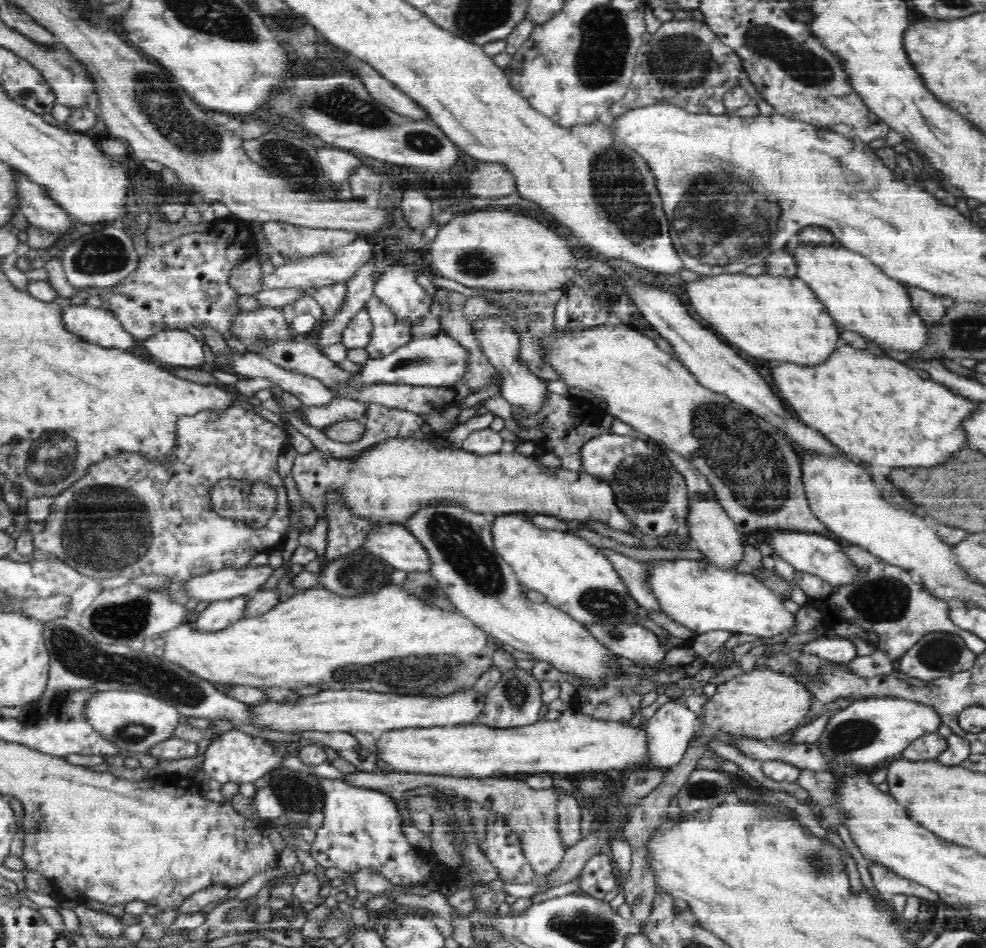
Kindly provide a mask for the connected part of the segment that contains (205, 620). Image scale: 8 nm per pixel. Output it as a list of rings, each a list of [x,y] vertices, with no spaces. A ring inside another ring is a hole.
[[[250,595],[232,596],[224,600],[211,601],[195,617],[197,627],[202,630],[220,630],[244,617]]]

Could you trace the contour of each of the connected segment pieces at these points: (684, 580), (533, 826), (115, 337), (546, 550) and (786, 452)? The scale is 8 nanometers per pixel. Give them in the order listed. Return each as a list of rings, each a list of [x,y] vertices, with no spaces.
[[[661,560],[651,570],[650,586],[665,614],[698,632],[722,629],[767,639],[790,634],[798,626],[798,612],[787,610],[785,599],[760,578],[754,574],[722,570],[706,560]]]
[[[358,770],[355,773],[348,774],[345,780],[356,786],[389,791],[395,795],[400,795],[405,790],[418,788],[418,786],[432,786],[432,788],[437,788],[444,794],[460,796],[468,801],[479,802],[485,808],[505,812],[510,828],[522,835],[526,858],[539,878],[553,873],[564,860],[567,847],[557,829],[557,810],[556,805],[554,805],[556,804],[556,791],[554,791],[554,786],[549,789],[535,790],[530,788],[524,779],[518,777],[462,778],[444,774],[406,772],[404,770],[390,771],[389,773]]]
[[[83,302],[65,307],[65,327],[91,344],[124,352],[141,352],[142,340],[128,332],[116,315],[106,308],[96,308]]]
[[[519,514],[497,515],[493,522],[493,543],[498,554],[507,561],[525,589],[542,593],[546,604],[551,604],[586,626],[602,625],[623,627],[636,625],[638,615],[643,614],[639,604],[629,593],[625,582],[619,577],[613,564],[596,546],[578,537],[571,530],[544,530],[528,521],[528,516]]]
[[[615,320],[613,322],[604,322],[604,324],[594,324],[593,327],[584,326],[584,328],[560,328],[559,326],[552,326],[550,332],[540,335],[539,352],[542,354],[542,360],[546,361],[546,365],[556,373],[558,379],[564,380],[570,388],[588,390],[588,392],[594,392],[597,398],[604,398],[608,403],[607,412],[609,414],[615,415],[623,422],[630,424],[633,428],[647,434],[653,442],[656,442],[657,444],[668,448],[668,450],[679,454],[686,460],[689,460],[702,474],[704,474],[704,476],[706,476],[710,485],[712,485],[714,491],[716,491],[716,496],[718,497],[721,507],[729,514],[729,517],[732,518],[738,532],[743,535],[744,542],[748,533],[756,530],[756,528],[768,528],[772,531],[801,531],[802,533],[818,533],[832,536],[833,538],[836,537],[835,532],[833,532],[827,524],[824,524],[810,508],[808,495],[806,495],[806,488],[803,485],[801,455],[795,451],[793,445],[788,445],[788,440],[784,438],[783,433],[780,434],[778,429],[774,430],[774,428],[770,426],[760,428],[760,422],[762,422],[760,416],[752,414],[750,410],[746,410],[744,405],[734,402],[727,394],[714,392],[714,390],[704,386],[697,379],[697,376],[690,372],[689,367],[686,366],[684,362],[674,354],[666,354],[664,350],[660,350],[655,340],[648,338],[646,334],[636,330],[634,325]]]

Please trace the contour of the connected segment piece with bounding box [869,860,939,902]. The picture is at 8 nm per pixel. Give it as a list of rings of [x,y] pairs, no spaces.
[[[875,860],[870,862],[869,870],[872,882],[883,898],[892,900],[893,895],[898,893],[903,893],[907,896],[915,895],[920,899],[928,899],[930,902],[935,902],[939,898],[927,886],[917,884],[910,878],[904,878],[889,866],[875,862]]]

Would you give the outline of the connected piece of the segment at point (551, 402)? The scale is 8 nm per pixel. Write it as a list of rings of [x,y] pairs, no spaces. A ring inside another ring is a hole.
[[[546,390],[542,402],[538,402],[536,410],[525,410],[518,408],[516,412],[511,410],[511,421],[516,422],[522,430],[534,430],[537,426],[542,428],[542,438],[532,440],[537,442],[548,454],[554,454],[560,458],[558,469],[582,473],[583,450],[588,441],[601,437],[603,434],[612,433],[611,426],[602,428],[604,411],[597,400],[583,399],[569,394],[555,394]]]

